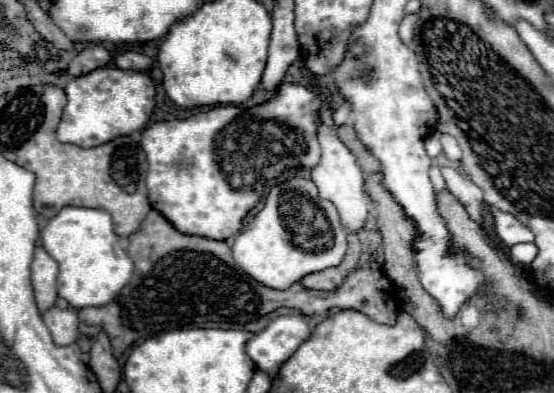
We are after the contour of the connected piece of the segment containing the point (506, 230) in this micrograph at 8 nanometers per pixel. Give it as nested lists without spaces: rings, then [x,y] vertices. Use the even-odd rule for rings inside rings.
[[[494,212],[494,226],[496,226],[498,238],[506,246],[514,246],[514,244],[520,244],[520,242],[532,242],[534,240],[532,232],[520,220],[516,220],[512,214]]]

